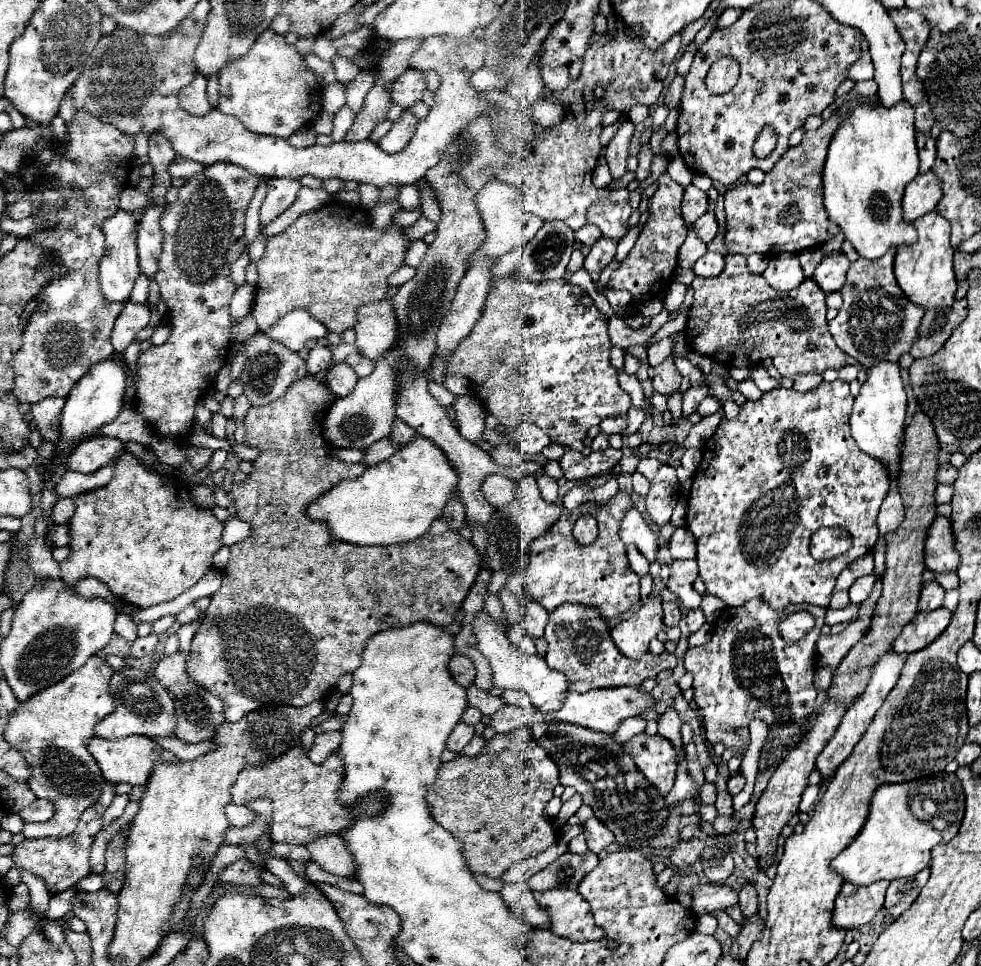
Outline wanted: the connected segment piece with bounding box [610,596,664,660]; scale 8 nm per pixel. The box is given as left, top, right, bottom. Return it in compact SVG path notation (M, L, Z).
M650 596L632 614L632 618L610 630L610 638L626 658L638 660L648 652L650 640L656 638L662 626L662 600L658 596Z

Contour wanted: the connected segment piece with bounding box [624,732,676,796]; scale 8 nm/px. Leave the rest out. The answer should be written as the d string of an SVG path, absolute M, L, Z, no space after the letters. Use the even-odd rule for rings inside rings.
M638 734L624 744L628 754L632 754L640 772L660 790L660 794L668 794L676 778L676 751L672 744L656 734Z

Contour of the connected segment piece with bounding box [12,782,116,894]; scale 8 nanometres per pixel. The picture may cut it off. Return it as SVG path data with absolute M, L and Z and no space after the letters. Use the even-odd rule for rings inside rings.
M112 782L104 784L102 796L98 798L96 806L90 806L82 814L76 830L68 838L62 838L62 840L24 840L20 846L14 846L12 858L14 858L16 866L18 868L26 868L32 874L44 878L44 882L46 882L46 886L48 886L48 890L52 894L58 894L58 892L62 892L62 890L66 890L70 886L76 886L76 882L80 878L84 878L84 876L90 874L90 864L88 864L90 846L94 842L94 836L102 828L102 814L106 812L106 808L110 806L110 802L114 798L114 788L116 786Z

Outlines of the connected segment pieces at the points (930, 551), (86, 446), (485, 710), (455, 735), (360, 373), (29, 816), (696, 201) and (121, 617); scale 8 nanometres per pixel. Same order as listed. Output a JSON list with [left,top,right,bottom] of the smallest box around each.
[[926,516,960,572],[68,436,124,474],[468,686,506,716],[446,722,474,754],[346,352,374,378],[20,800,54,822],[682,186,708,222],[114,614,138,642]]

